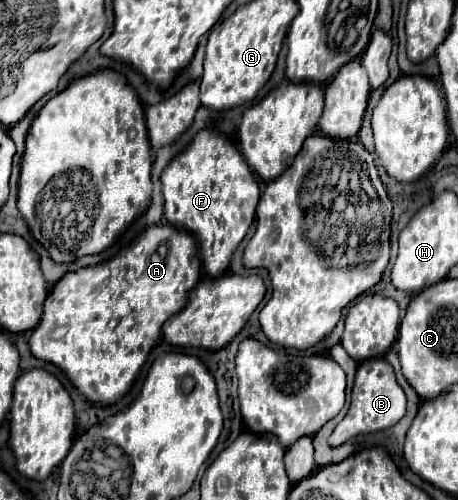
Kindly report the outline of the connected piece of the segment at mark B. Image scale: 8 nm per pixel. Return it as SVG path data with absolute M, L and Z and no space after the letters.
M381 357L367 359L367 361L359 363L359 367L357 367L349 411L347 411L345 419L331 433L329 445L339 447L345 441L353 439L355 435L367 435L367 433L375 433L375 431L381 431L381 429L389 429L403 415L405 415L405 393L399 387L399 383L395 381L393 367Z

